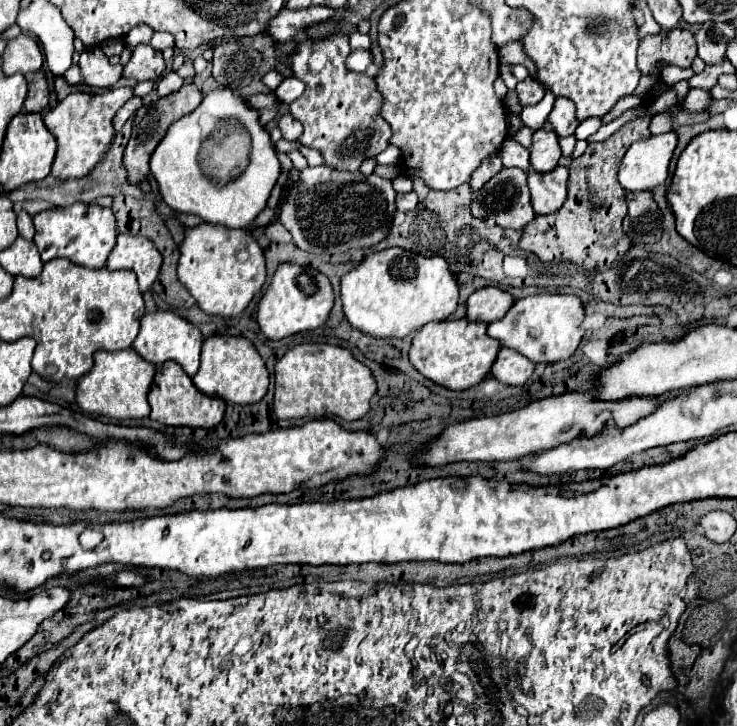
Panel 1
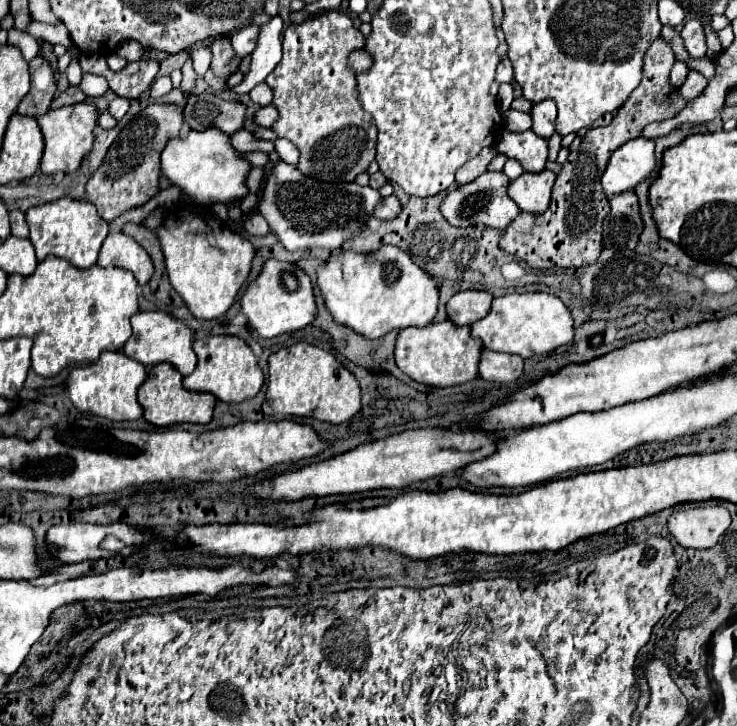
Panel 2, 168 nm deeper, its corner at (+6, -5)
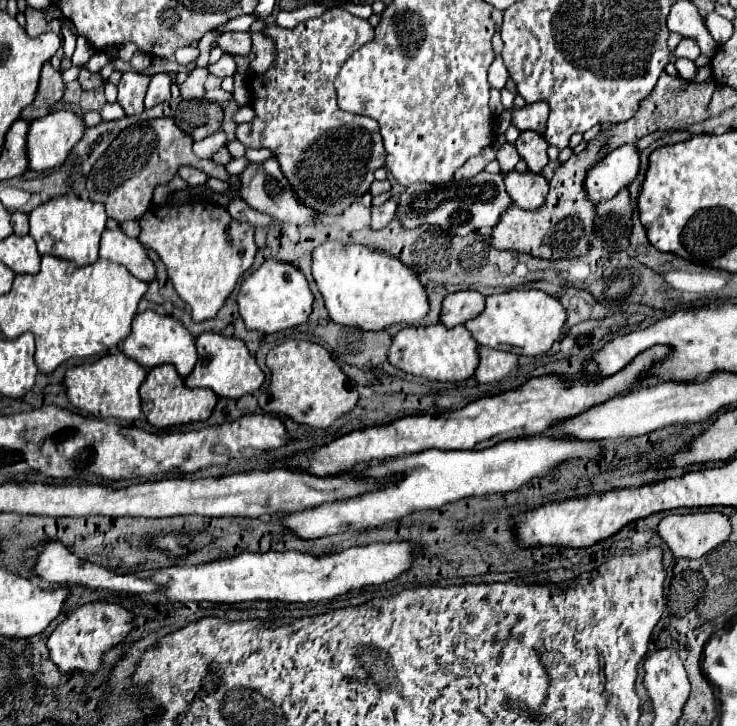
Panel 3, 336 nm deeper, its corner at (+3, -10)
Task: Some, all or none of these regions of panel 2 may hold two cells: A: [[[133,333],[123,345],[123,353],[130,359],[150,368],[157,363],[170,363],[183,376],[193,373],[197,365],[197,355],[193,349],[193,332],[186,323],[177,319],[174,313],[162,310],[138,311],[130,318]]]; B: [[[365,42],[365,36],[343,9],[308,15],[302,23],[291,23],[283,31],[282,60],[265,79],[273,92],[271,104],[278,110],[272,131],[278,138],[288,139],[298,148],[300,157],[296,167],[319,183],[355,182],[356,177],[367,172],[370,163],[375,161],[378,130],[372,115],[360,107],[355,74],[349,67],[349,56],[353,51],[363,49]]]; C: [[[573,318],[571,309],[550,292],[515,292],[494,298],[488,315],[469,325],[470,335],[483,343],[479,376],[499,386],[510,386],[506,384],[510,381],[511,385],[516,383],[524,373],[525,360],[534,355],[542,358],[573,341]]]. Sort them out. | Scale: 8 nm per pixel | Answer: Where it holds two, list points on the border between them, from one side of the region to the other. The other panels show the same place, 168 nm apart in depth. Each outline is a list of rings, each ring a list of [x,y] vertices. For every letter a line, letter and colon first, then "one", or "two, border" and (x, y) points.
A: one
B: one
C: two, border (483, 348), (519, 354), (524, 360)

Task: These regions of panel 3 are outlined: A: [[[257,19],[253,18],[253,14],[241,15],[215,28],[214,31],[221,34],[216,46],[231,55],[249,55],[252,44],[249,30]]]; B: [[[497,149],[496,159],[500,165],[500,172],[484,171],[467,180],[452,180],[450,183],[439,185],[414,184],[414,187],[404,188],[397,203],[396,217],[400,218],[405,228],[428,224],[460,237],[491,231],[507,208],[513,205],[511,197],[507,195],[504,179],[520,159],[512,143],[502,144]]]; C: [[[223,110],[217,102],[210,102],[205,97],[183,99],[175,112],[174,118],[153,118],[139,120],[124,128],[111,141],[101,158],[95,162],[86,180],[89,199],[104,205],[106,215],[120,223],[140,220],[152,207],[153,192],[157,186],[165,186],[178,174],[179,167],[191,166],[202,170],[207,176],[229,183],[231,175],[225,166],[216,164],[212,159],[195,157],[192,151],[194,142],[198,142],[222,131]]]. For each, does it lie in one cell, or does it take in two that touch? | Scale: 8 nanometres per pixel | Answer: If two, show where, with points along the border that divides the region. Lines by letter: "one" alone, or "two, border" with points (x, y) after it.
A: two, border (248, 31), (228, 30), (221, 34)
B: one
C: two, border (174, 118), (174, 121), (194, 141)

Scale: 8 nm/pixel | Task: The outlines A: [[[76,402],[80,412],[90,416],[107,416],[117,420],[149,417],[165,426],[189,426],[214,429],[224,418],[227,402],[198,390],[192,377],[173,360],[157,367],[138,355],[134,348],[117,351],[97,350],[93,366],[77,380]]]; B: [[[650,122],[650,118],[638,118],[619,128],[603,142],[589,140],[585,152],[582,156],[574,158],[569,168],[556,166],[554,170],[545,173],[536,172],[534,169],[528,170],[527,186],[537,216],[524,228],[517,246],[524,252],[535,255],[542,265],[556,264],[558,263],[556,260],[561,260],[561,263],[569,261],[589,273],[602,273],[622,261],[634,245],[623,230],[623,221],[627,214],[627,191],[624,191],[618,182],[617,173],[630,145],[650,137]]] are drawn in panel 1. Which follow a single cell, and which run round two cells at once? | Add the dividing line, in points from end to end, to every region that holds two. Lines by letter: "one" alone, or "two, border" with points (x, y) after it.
A: two, border (157, 367), (147, 393), (147, 402), (150, 409), (149, 416)
B: two, border (569, 168), (565, 202), (559, 209), (551, 213), (537, 215)

